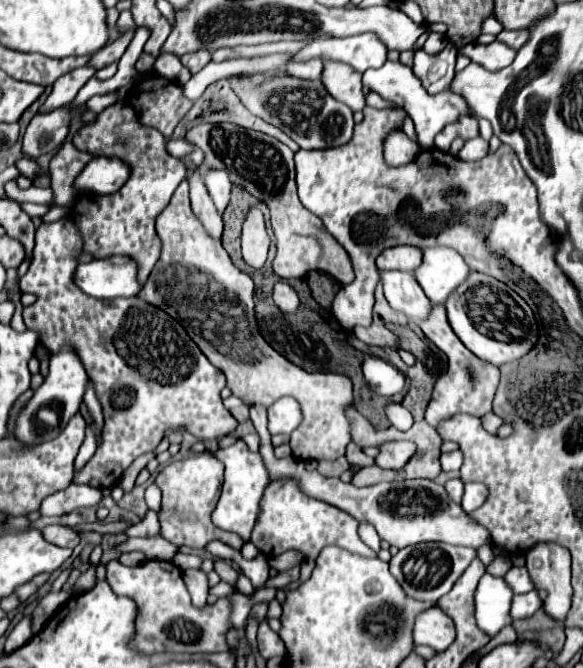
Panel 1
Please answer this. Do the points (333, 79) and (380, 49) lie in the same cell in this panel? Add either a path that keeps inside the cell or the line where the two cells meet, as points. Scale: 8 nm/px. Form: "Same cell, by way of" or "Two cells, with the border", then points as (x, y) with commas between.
Two cells, with the border (323, 61), (342, 62), (346, 65), (352, 66), (357, 72), (362, 73)

